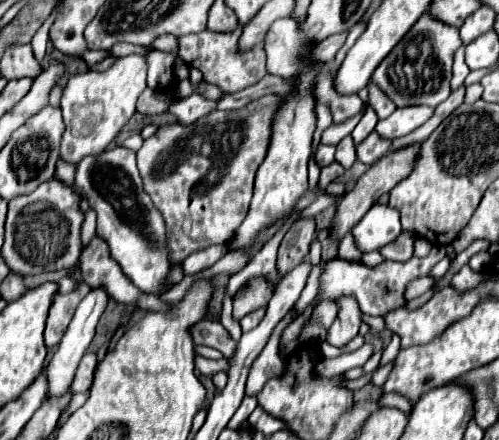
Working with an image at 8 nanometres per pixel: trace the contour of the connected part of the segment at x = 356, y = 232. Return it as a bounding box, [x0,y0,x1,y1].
[350,205,402,253]

